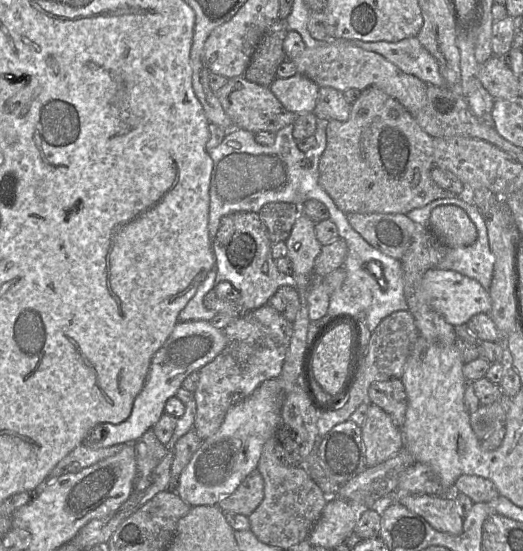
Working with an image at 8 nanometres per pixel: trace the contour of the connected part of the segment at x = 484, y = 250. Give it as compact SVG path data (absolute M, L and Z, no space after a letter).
M468 192L464 196L455 196L453 198L445 198L445 199L438 199L424 207L414 209L409 212L410 219L413 217L414 219L422 220L423 226L428 226L429 217L433 209L444 206L444 205L454 205L466 212L470 220L474 223L476 230L477 230L477 239L476 241L466 247L458 247L458 248L449 248L448 252L446 253L445 257L441 260L441 262L437 265L436 269L440 270L452 270L456 271L464 276L472 278L479 282L482 287L486 290L489 290L492 282L493 277L493 269L494 269L494 255L490 250L488 235L487 235L487 228L482 218L480 212L478 211L477 207L470 201L468 198Z

